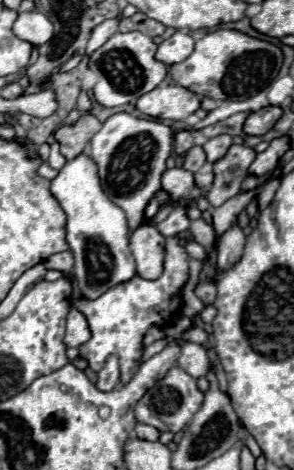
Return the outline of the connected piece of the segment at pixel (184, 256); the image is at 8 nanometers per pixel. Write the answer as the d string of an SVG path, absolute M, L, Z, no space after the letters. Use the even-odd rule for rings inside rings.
M178 236L166 238L166 258L164 258L164 272L156 280L146 280L142 276L132 276L126 282L120 282L106 290L102 296L90 300L84 296L74 298L72 306L84 314L90 328L90 340L78 346L80 358L88 362L88 368L98 372L102 370L106 358L110 354L118 354L120 358L120 382L128 384L136 374L138 362L144 354L144 336L152 326L170 326L174 324L182 310L180 310L180 290L188 280L188 252L184 250Z

